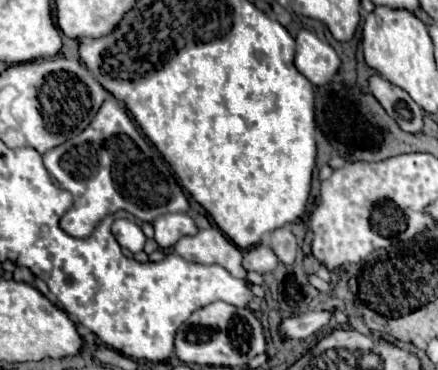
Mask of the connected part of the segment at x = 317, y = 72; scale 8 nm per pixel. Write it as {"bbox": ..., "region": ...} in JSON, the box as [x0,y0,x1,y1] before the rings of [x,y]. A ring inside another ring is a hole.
{"bbox":[295,30,341,86],"region":[[[301,30],[295,40],[297,40],[297,54],[295,54],[297,70],[305,78],[309,78],[309,82],[315,86],[329,84],[329,80],[335,78],[341,66],[337,52],[309,30]]]}

